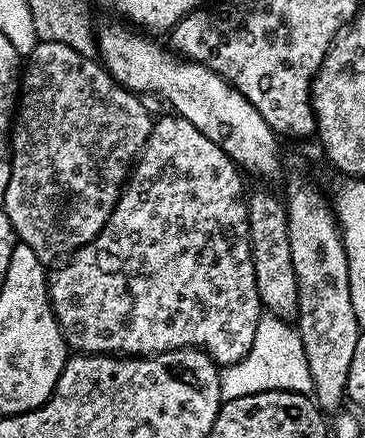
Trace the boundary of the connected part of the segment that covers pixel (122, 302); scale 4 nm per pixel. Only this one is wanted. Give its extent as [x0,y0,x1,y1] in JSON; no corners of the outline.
[71,116,263,367]

